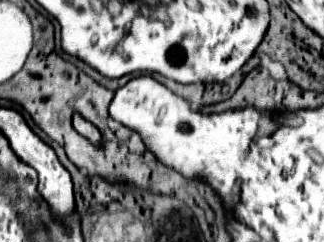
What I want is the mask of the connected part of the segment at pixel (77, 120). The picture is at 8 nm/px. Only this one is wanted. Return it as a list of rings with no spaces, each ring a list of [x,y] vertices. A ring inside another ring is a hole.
[[[78,113],[74,115],[74,119],[72,119],[72,123],[74,123],[74,129],[82,135],[82,137],[86,137],[92,145],[102,145],[102,135],[100,135],[100,131],[94,127],[94,125],[90,125],[84,117],[78,117]]]

